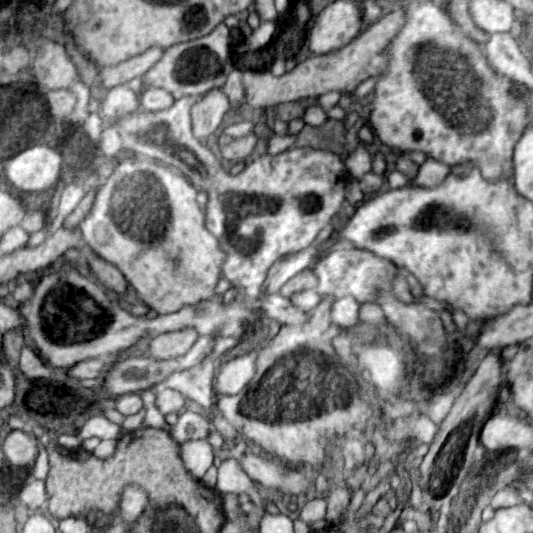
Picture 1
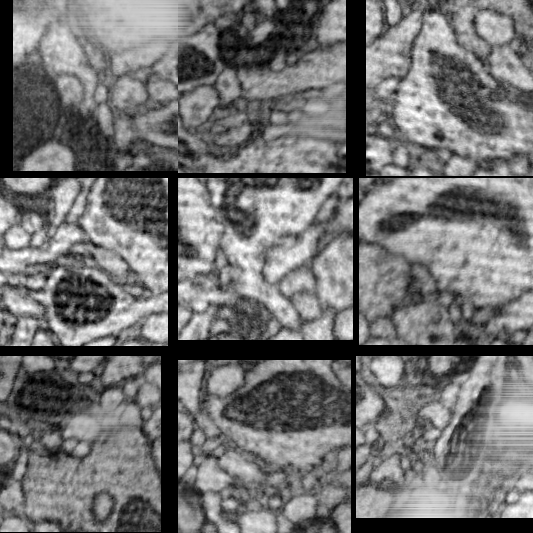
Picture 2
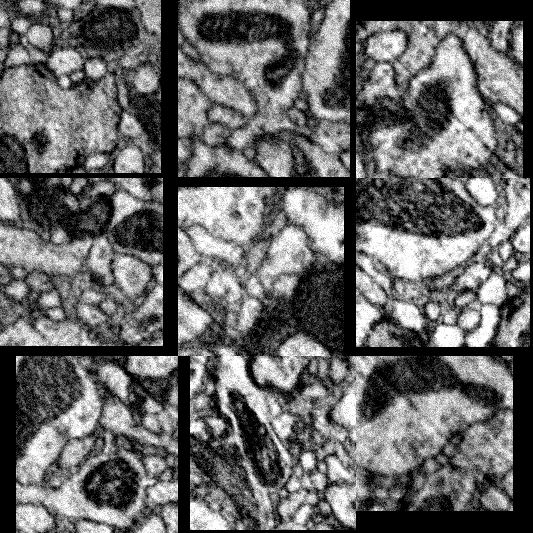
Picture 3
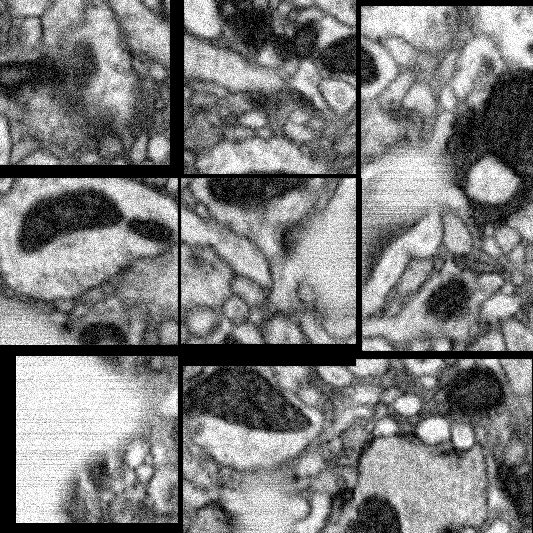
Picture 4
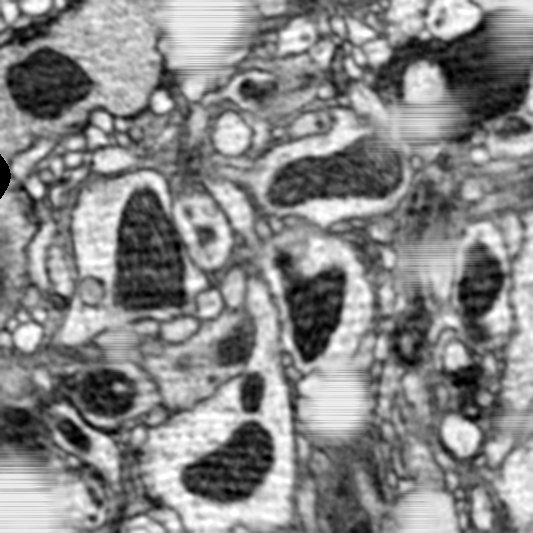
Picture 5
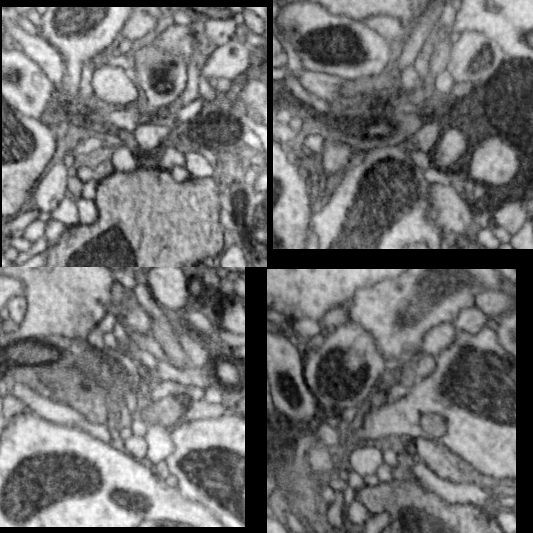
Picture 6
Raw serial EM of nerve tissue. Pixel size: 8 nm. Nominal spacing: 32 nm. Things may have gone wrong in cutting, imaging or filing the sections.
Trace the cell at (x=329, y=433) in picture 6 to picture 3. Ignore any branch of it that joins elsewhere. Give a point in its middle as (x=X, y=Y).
(x=285, y=426)

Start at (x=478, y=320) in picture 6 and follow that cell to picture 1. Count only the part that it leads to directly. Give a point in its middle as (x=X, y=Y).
(x=308, y=299)

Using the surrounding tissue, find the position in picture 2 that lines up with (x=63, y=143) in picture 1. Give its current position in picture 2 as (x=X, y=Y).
(x=74, y=138)

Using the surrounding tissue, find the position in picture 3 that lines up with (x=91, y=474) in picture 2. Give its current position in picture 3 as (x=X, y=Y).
(x=52, y=108)

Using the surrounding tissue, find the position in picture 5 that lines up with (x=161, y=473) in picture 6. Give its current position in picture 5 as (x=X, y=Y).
(x=290, y=373)

